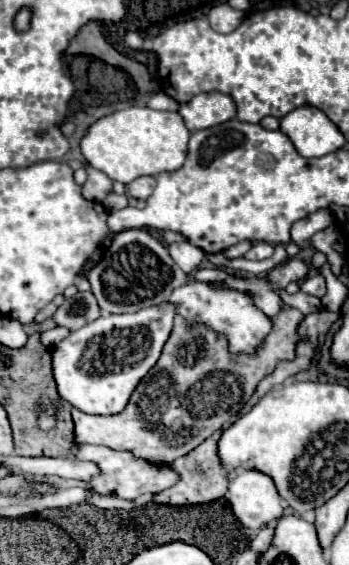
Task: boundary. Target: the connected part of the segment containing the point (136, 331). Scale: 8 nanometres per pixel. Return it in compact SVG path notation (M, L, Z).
M161 302L135 314L107 314L71 332L53 348L59 396L85 414L119 414L141 378L155 366L173 328L175 306Z

